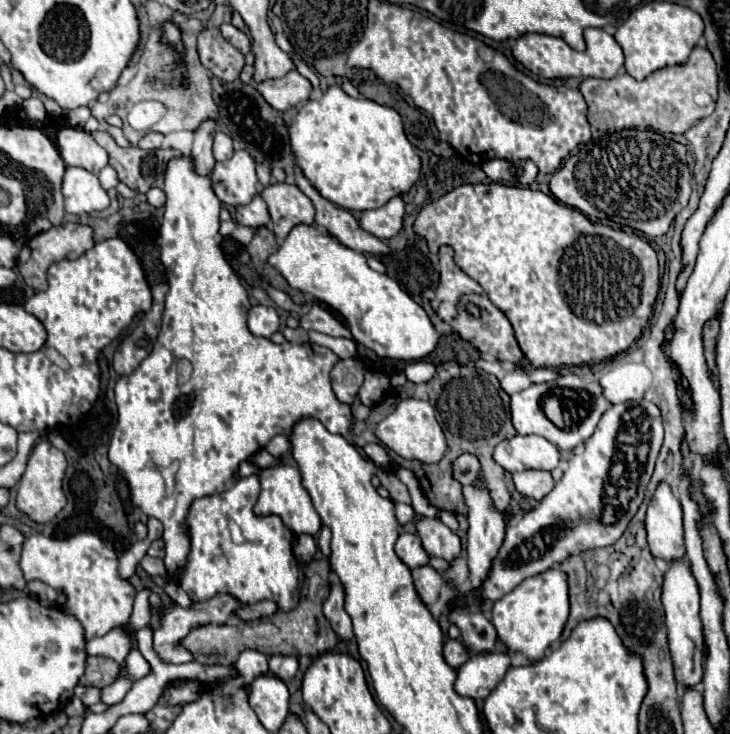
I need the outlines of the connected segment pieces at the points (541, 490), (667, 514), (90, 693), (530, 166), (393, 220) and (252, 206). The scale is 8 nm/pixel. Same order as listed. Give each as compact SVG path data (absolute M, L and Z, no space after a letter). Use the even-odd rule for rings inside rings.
M520 471L514 475L514 485L522 495L540 501L546 493L552 491L554 479L548 471Z
M666 483L656 489L648 513L646 531L650 553L666 563L684 559L684 537L682 537L682 507Z
M76 685L74 689L74 695L86 705L94 705L94 703L100 703L100 689L98 687L82 687L82 685Z
M528 160L525 162L522 174L518 177L517 181L522 186L529 186L532 182L535 181L537 174L538 168L532 161Z
M394 197L380 209L362 211L360 225L374 237L394 237L402 227L402 217L404 217L404 203L400 197Z
M256 195L248 205L242 205L236 209L236 217L238 225L244 227L252 227L252 229L260 229L270 225L270 213L266 209L266 203L260 195Z

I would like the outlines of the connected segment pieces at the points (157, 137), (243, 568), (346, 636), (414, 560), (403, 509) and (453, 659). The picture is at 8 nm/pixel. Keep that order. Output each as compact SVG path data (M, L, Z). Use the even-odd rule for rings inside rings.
M150 131L150 133L146 133L146 135L140 139L138 147L140 147L140 149L158 149L158 147L162 147L162 139L164 139L162 133Z
M250 475L238 479L238 483L224 493L204 496L192 503L186 519L192 549L184 577L180 579L180 587L194 603L202 603L206 599L212 599L214 595L226 593L240 603L258 603L270 599L276 603L278 611L292 611L296 607L300 593L299 563L292 553L294 533L282 523L280 517L258 517L254 513L258 495L260 479L258 475ZM226 517L232 517L232 521L240 527L240 533L244 537L242 545L234 545L230 541Z
M334 585L330 589L330 595L324 603L324 615L330 621L330 627L338 635L340 641L350 641L354 637L352 633L352 621L348 613L344 611L344 591L342 585Z
M402 533L396 541L396 555L410 567L420 567L428 563L428 553L420 545L420 537L414 533Z
M396 503L396 517L398 517L398 521L400 521L400 525L406 525L408 521L412 521L414 519L414 509L412 509L412 505L404 505L404 503Z
M448 639L448 641L444 643L444 659L446 659L454 669L458 669L468 657L470 657L470 651L464 647L462 641Z

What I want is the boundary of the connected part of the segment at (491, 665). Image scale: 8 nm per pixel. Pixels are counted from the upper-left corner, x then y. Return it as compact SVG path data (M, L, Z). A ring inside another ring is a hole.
M506 651L474 653L460 669L456 679L456 693L472 699L486 699L510 667Z

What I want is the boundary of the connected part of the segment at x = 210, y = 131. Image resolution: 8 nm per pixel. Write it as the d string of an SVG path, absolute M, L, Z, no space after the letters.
M206 119L200 123L200 127L194 131L194 147L192 147L192 159L196 161L196 169L202 175L212 173L212 139L218 131L218 123L214 119Z

